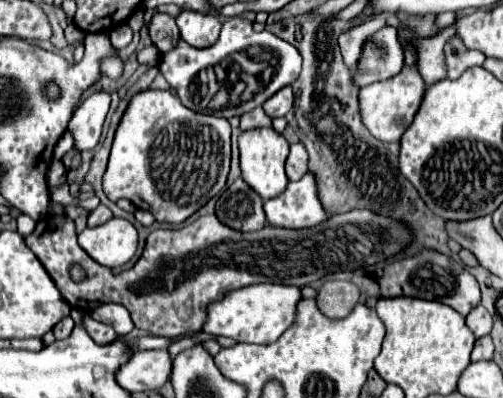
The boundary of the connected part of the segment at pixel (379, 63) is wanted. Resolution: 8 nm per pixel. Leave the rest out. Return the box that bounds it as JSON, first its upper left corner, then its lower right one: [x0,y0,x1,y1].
[353,25,403,87]

